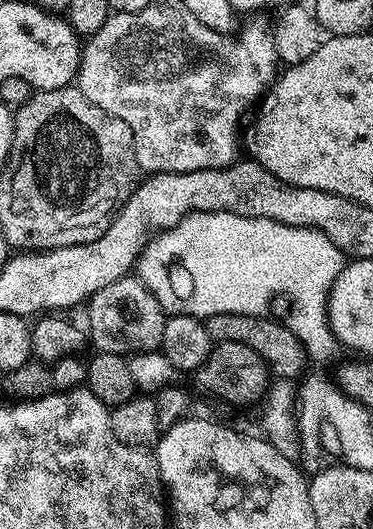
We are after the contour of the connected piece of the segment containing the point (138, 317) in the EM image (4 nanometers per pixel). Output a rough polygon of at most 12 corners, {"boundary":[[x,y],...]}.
{"boundary":[[138,276],[86,302],[98,352],[162,346],[168,314]]}

